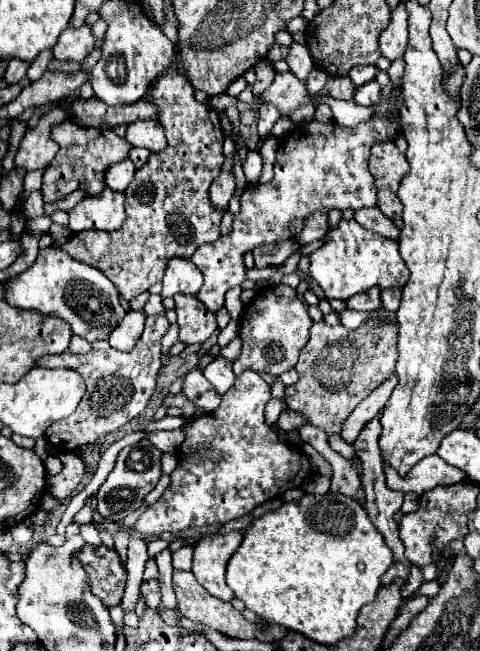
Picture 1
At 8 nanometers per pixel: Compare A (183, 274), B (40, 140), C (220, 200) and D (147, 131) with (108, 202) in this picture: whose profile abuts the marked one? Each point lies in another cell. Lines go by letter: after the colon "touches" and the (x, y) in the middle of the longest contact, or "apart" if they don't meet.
A: apart
B: apart
C: apart
D: apart

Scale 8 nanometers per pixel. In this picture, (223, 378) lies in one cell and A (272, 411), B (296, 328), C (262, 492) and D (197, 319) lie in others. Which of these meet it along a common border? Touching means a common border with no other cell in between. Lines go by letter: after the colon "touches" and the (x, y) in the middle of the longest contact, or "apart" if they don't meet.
A: apart
B: touches (232, 369)
C: touches (229, 387)
D: apart

